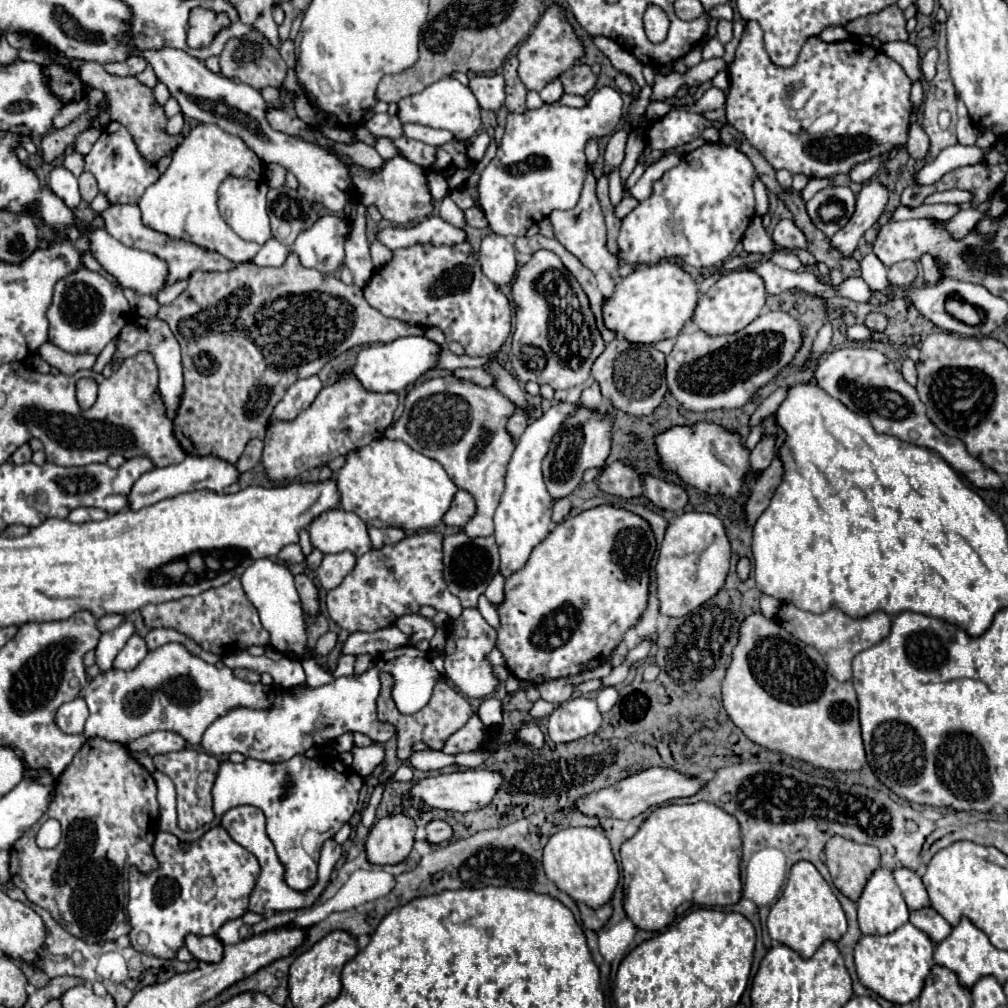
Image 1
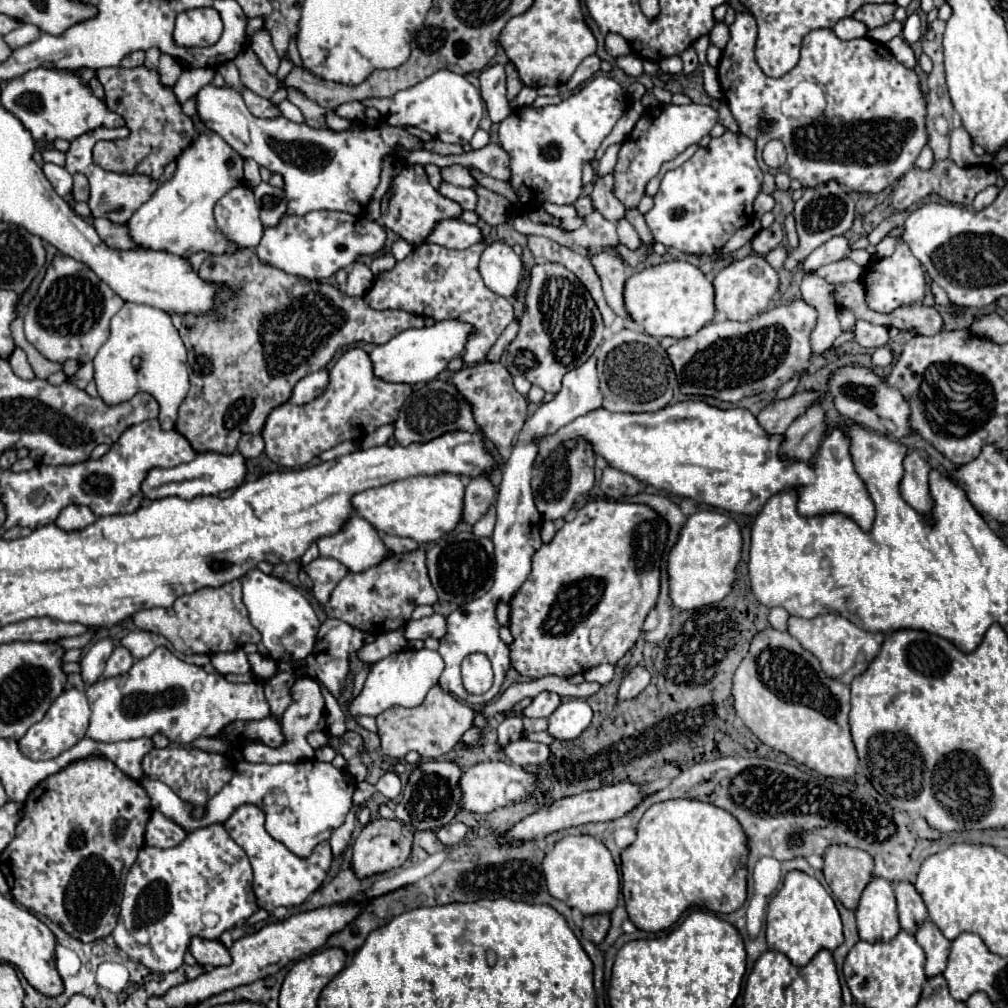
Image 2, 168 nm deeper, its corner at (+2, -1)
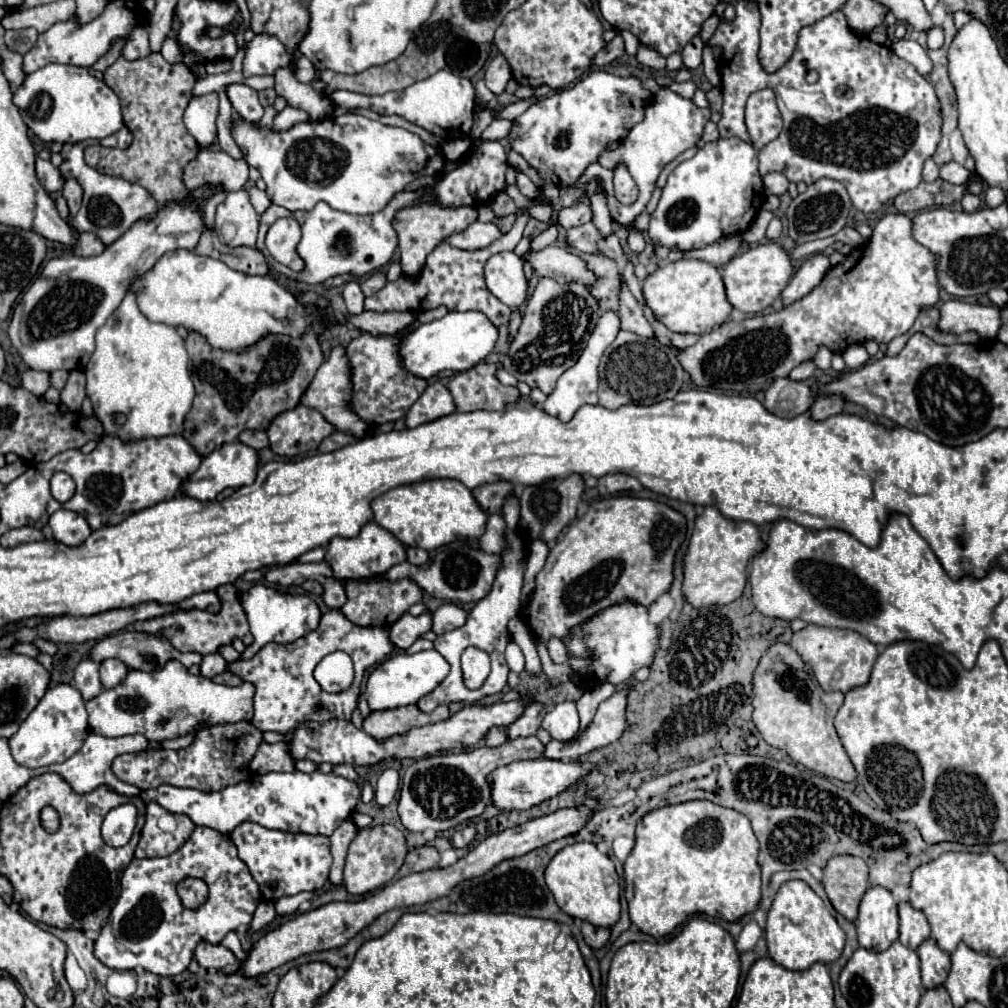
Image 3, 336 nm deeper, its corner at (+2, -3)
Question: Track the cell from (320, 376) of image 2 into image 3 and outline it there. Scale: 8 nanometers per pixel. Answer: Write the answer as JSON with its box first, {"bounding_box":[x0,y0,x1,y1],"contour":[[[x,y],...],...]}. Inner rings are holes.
{"bounding_box":[302,345,370,439],"contour":[[[338,345],[332,349],[330,357],[320,365],[310,387],[306,389],[306,393],[302,397],[302,405],[320,411],[324,415],[324,419],[328,419],[328,423],[334,425],[336,431],[354,435],[358,439],[362,439],[370,433],[370,427],[352,409],[352,367],[350,367],[350,359],[346,355],[346,347]]]}

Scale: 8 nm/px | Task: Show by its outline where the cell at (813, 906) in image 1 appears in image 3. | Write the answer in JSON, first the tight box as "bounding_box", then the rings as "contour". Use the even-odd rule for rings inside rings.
{"bounding_box":[766,881,844,971],"contour":[[[788,881],[776,893],[776,899],[768,911],[766,923],[766,941],[768,955],[782,967],[792,971],[804,971],[814,963],[832,963],[842,955],[844,949],[844,931],[826,909],[824,901],[804,883]]]}

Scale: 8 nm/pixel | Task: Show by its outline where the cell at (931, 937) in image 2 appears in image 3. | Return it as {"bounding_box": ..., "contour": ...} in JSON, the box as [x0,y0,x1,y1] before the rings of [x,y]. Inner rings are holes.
{"bounding_box":[918,939,950,989],"contour":[[[926,939],[922,947],[918,947],[918,957],[922,969],[922,985],[926,989],[942,987],[950,971],[950,955],[942,951],[934,939]]]}

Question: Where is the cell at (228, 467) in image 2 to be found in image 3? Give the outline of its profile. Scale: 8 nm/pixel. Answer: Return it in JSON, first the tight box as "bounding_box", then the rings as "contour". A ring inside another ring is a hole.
{"bounding_box":[182,441,258,501],"contour":[[[234,441],[234,443],[226,443],[220,449],[212,451],[208,457],[202,459],[202,465],[196,473],[192,473],[184,483],[182,483],[182,491],[198,501],[212,501],[222,489],[226,487],[244,487],[250,485],[256,479],[256,471],[258,471],[258,451]]]}

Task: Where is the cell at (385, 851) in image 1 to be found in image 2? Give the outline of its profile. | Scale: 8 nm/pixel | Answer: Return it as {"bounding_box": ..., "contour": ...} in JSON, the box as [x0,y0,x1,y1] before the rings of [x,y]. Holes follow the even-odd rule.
{"bounding_box":[352,819,412,877],"contour":[[[374,819],[358,835],[352,847],[352,869],[358,877],[370,877],[396,867],[402,867],[412,849],[412,829],[396,819]]]}

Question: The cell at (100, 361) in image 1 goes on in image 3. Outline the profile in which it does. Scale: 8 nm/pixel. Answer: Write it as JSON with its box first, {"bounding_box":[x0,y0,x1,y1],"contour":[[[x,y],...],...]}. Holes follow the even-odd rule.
{"bounding_box":[60,369,86,413],"contour":[[[74,369],[70,373],[70,379],[68,379],[68,383],[60,395],[62,395],[62,405],[66,407],[68,413],[80,411],[80,405],[86,397],[86,377],[82,375],[82,371]]]}

